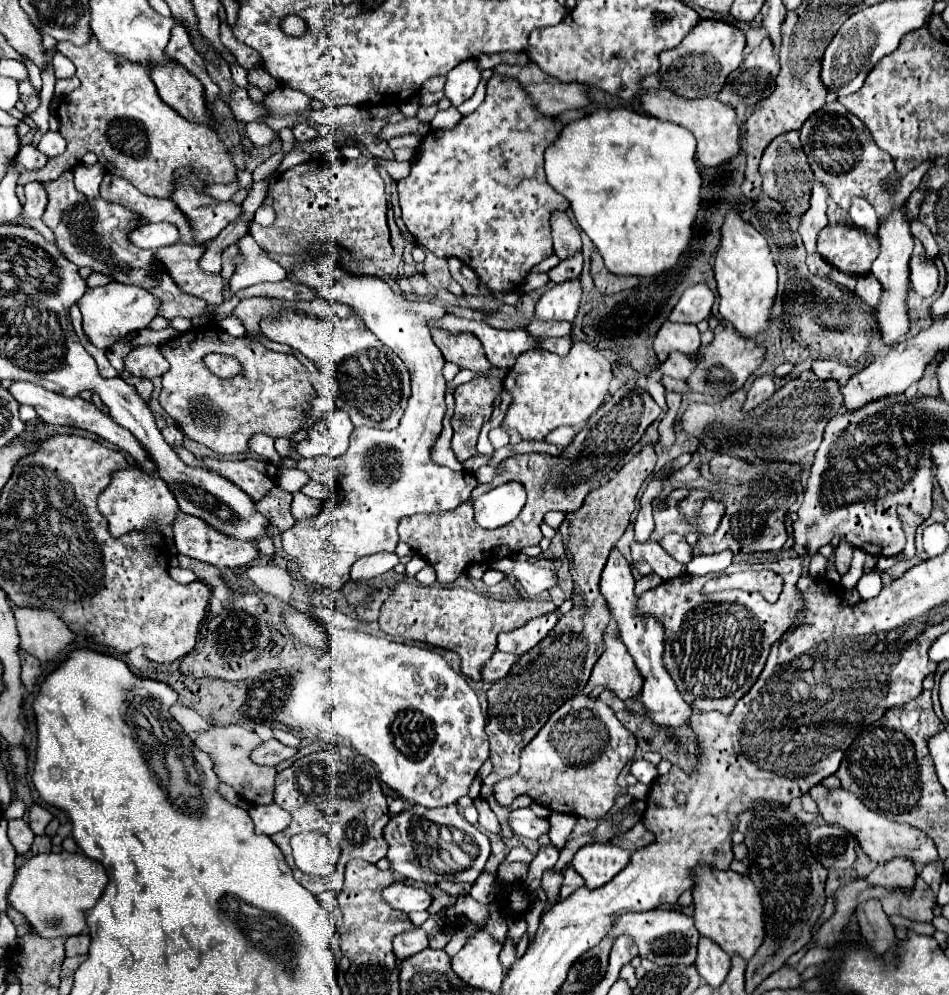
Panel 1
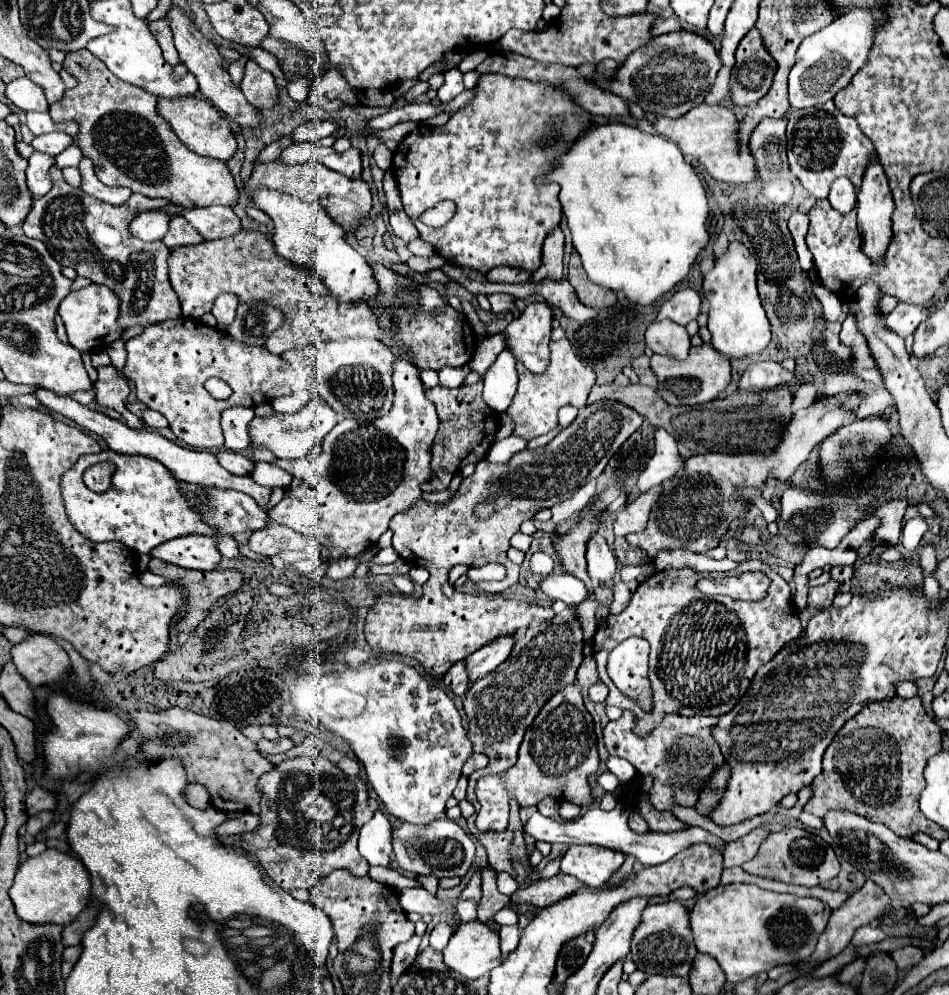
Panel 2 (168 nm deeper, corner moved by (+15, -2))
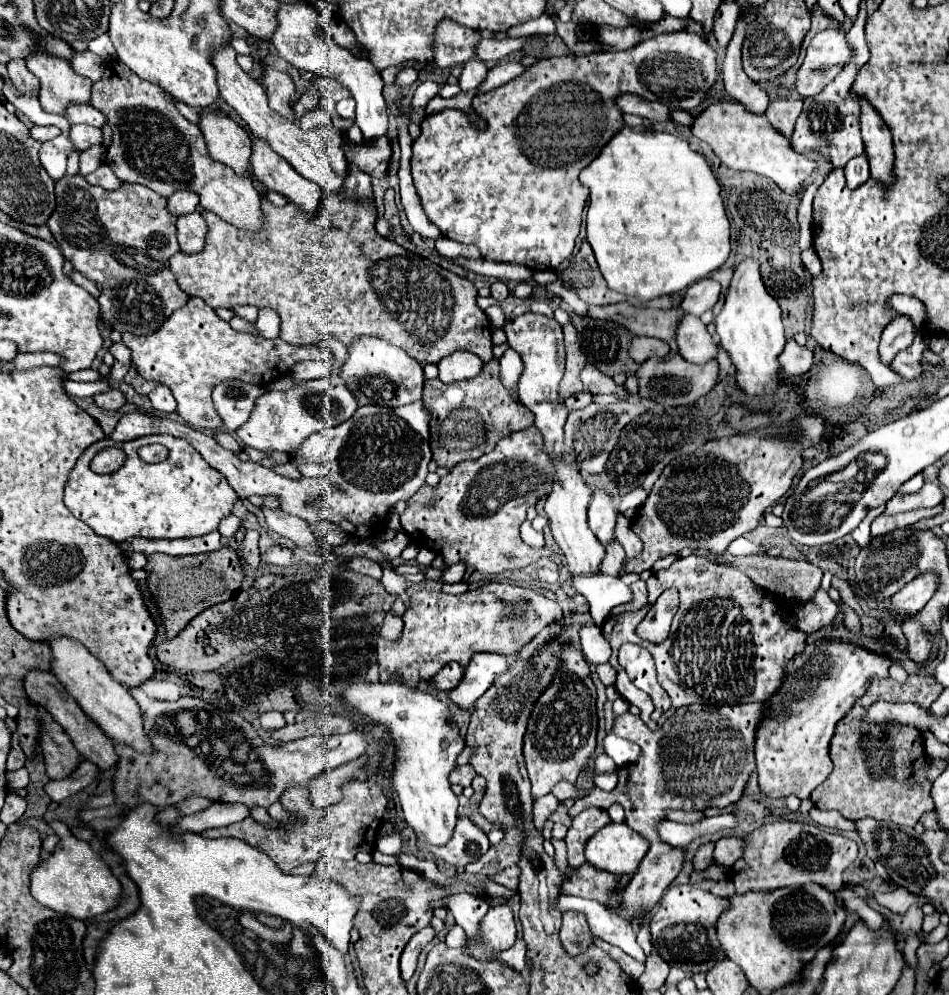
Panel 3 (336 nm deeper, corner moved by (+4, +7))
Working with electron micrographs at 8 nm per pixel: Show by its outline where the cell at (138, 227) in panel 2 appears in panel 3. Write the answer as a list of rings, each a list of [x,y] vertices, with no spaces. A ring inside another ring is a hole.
[[[179,191],[179,193],[173,193],[167,201],[167,211],[175,217],[181,217],[181,215],[187,215],[191,211],[195,211],[199,203],[199,197],[195,193],[187,193],[187,191]]]

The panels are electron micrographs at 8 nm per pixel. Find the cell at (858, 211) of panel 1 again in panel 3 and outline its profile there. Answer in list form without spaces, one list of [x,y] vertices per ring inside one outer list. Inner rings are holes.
[[[865,155],[855,157],[845,165],[845,179],[849,189],[857,189],[859,185],[863,185],[863,181],[869,179],[869,163]]]

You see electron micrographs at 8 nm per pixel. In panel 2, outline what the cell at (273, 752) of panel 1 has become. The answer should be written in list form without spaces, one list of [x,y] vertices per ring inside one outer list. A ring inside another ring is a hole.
[[[290,738],[260,740],[258,742],[258,752],[262,752],[262,754],[280,754],[280,752],[288,752],[290,748],[294,748],[294,742]]]

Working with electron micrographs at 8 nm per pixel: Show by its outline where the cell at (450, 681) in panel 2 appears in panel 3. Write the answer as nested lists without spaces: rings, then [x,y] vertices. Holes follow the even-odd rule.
[[[449,663],[449,665],[445,665],[433,679],[435,679],[435,685],[437,685],[439,689],[449,691],[449,689],[455,689],[455,687],[461,683],[463,675],[465,675],[465,669],[463,669],[459,663]]]

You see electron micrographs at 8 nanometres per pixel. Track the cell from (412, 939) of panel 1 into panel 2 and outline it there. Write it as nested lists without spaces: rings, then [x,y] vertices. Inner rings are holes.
[[[412,936],[408,942],[398,944],[394,948],[394,958],[392,958],[392,976],[400,978],[400,974],[404,974],[404,970],[408,970],[408,966],[412,966],[416,954],[418,954],[418,946],[420,946],[420,936]]]

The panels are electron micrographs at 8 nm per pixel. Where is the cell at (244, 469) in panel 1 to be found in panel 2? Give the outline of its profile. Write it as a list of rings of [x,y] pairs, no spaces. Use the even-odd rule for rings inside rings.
[[[36,390],[36,396],[40,398],[40,402],[50,408],[52,412],[58,412],[70,420],[74,420],[78,426],[90,430],[90,432],[96,432],[100,434],[110,450],[114,452],[120,452],[120,454],[140,454],[140,456],[150,456],[150,458],[156,458],[158,462],[162,462],[176,478],[180,480],[186,480],[186,482],[194,482],[194,484],[204,484],[204,486],[212,486],[212,488],[220,488],[220,490],[238,490],[238,482],[244,482],[246,488],[240,490],[240,492],[246,492],[250,494],[260,506],[264,506],[272,494],[272,488],[268,486],[258,486],[250,476],[234,476],[230,474],[228,470],[224,470],[216,456],[212,452],[198,452],[198,450],[188,450],[188,448],[182,448],[182,446],[176,446],[174,442],[170,442],[168,438],[164,438],[162,434],[150,430],[150,428],[144,428],[144,430],[134,430],[134,428],[128,428],[124,422],[120,420],[114,420],[94,408],[88,408],[88,406],[82,406],[78,404],[74,398],[70,396],[58,396],[58,394],[52,394],[52,390]]]

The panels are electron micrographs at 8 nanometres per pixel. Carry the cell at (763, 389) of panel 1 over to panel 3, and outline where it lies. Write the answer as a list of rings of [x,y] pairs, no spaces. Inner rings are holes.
[[[793,339],[787,341],[783,353],[779,355],[779,367],[785,377],[803,375],[811,369],[813,363],[813,351],[809,347],[799,347]]]

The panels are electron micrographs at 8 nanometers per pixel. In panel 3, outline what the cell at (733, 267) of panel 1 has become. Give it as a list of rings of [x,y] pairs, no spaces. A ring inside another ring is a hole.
[[[745,257],[733,269],[733,279],[725,293],[725,305],[723,311],[715,317],[715,325],[721,347],[729,353],[733,365],[737,367],[737,385],[749,395],[773,391],[779,383],[777,357],[783,351],[785,335],[781,309],[763,285],[757,259]]]

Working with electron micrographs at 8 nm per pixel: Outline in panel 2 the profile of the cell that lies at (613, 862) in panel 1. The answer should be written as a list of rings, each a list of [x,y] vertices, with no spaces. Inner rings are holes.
[[[570,846],[562,858],[562,872],[576,876],[588,888],[598,888],[622,866],[624,854],[602,846]]]

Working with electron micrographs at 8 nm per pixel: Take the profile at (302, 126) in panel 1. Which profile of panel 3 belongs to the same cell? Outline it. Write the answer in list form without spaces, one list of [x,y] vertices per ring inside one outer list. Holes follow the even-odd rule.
[[[349,97],[349,99],[339,101],[339,103],[335,105],[335,111],[337,111],[337,115],[343,117],[343,119],[353,119],[353,117],[355,117],[355,99]]]

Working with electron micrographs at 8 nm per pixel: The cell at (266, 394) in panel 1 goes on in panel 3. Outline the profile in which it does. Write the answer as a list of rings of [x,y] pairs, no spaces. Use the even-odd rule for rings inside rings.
[[[191,297],[187,301],[185,307],[177,309],[155,333],[149,335],[133,335],[133,333],[123,333],[123,343],[131,349],[131,357],[133,357],[133,365],[137,367],[137,373],[147,379],[147,381],[155,381],[161,385],[167,385],[177,401],[177,413],[179,417],[195,427],[195,429],[219,429],[223,425],[219,413],[215,411],[211,393],[213,387],[229,381],[229,379],[239,379],[243,383],[251,383],[251,385],[267,385],[273,379],[285,377],[291,373],[293,365],[297,365],[299,361],[305,359],[317,359],[317,357],[325,357],[325,359],[333,359],[333,353],[329,349],[317,349],[317,347],[309,347],[309,345],[291,345],[285,343],[283,339],[263,339],[259,335],[251,335],[251,333],[241,333],[231,329],[231,325],[223,319],[219,319],[215,315],[215,311],[205,303],[199,301],[197,297]]]

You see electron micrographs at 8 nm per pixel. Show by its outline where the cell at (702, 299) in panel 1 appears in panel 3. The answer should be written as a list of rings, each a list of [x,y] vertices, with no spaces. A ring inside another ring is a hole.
[[[709,277],[693,283],[687,291],[685,291],[685,297],[681,301],[681,307],[685,313],[691,313],[691,315],[701,315],[705,311],[709,311],[717,299],[721,295],[721,285]]]

